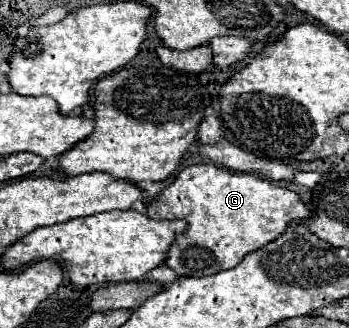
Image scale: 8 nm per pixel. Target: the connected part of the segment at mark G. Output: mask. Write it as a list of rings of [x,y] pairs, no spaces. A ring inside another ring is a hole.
[[[189,165],[179,171],[173,185],[169,185],[165,191],[159,193],[157,201],[147,205],[147,215],[151,219],[185,219],[189,223],[187,231],[173,241],[165,265],[187,277],[189,275],[205,277],[205,275],[215,275],[223,269],[237,267],[247,253],[257,251],[267,243],[275,241],[281,233],[285,233],[289,223],[307,219],[311,211],[305,207],[305,203],[299,199],[297,193],[279,187],[275,183],[269,183],[257,175],[233,173],[215,165]]]

